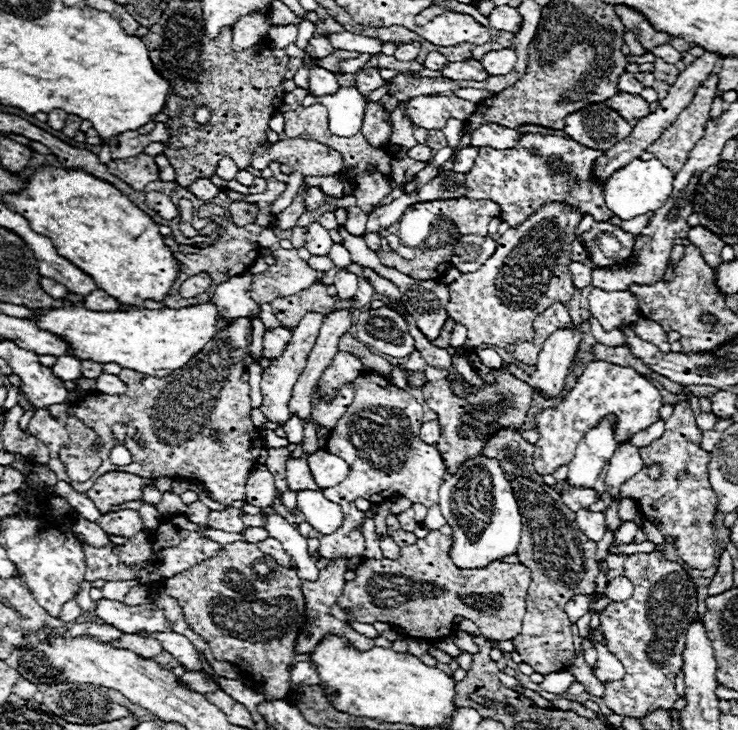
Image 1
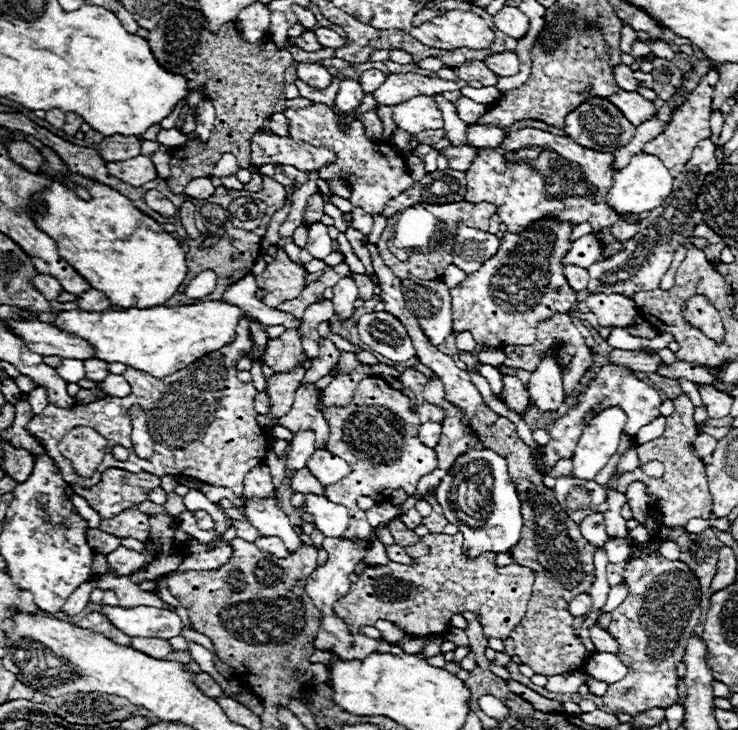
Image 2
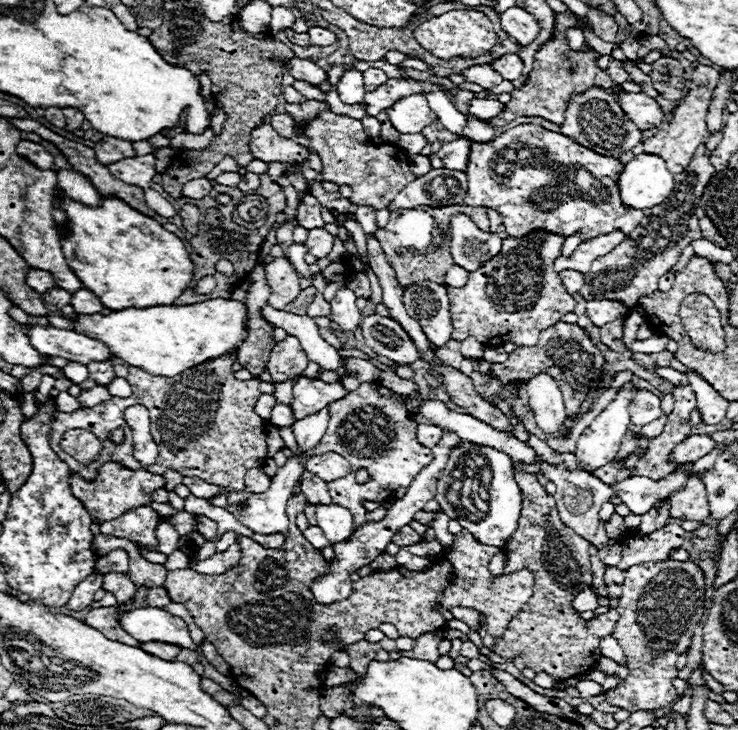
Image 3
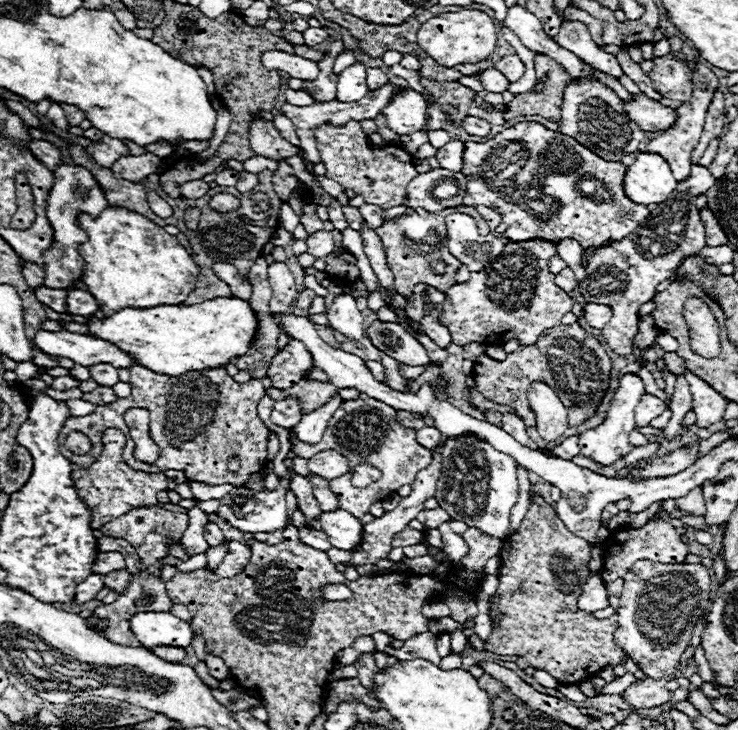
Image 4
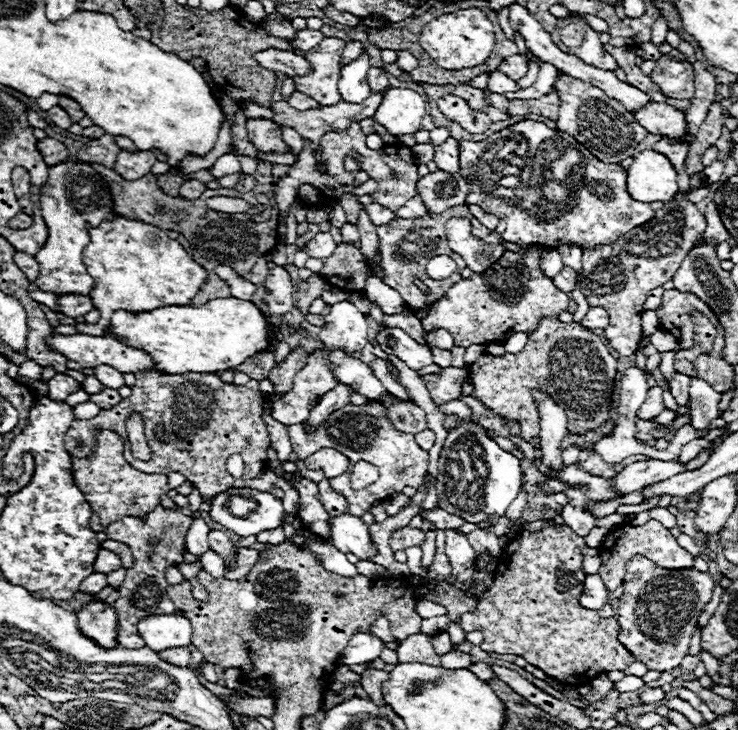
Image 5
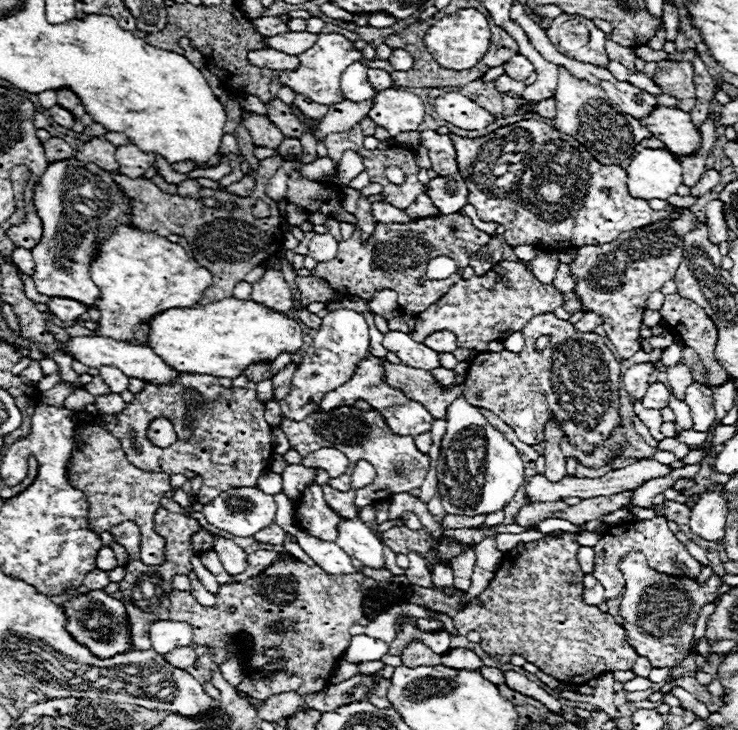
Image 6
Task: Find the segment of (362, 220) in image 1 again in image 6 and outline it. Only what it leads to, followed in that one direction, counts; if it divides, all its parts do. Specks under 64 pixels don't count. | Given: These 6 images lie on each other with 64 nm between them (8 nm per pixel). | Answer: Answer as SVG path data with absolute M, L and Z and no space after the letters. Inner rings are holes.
M374 202L372 204L372 216L374 216L376 222L382 222L382 224L410 222L410 218L402 210L398 210L398 208L390 206L390 204L384 204L384 202Z

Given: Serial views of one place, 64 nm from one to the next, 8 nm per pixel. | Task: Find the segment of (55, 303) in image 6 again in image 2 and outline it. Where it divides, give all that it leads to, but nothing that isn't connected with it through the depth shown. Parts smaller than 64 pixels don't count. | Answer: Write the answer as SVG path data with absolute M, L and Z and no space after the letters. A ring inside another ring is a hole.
M88 290L88 292L82 292L78 294L78 306L80 308L86 308L86 312L98 312L98 310L110 310L112 308L112 302L98 290Z

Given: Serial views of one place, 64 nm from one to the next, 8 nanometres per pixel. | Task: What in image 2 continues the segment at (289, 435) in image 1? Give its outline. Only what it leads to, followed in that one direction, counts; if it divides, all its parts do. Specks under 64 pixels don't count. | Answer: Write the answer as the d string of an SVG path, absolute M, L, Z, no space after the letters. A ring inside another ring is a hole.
M314 384L308 388L300 388L296 392L296 400L294 400L292 410L282 420L278 420L276 425L288 428L292 432L292 436L300 430L312 428L316 432L316 446L322 448L326 442L326 436L328 436L328 424L320 416L320 412L316 410L318 400L320 400L320 394L316 392Z

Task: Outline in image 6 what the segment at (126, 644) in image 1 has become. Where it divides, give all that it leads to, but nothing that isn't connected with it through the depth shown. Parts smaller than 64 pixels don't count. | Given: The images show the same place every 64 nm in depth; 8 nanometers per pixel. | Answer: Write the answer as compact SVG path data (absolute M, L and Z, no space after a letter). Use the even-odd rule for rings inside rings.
M174 648L164 656L164 660L170 660L170 664L174 664L176 668L188 668L194 666L196 654L192 648Z

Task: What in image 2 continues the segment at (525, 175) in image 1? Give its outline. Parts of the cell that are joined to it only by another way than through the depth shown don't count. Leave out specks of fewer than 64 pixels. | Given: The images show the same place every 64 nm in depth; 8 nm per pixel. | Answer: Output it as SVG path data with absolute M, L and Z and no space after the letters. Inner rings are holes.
M522 128L510 132L498 148L478 148L474 164L466 170L466 196L470 202L490 202L498 208L500 220L508 226L508 232L526 228L532 220L542 216L558 216L570 220L574 226L590 222L592 230L610 228L618 216L600 196L610 190L610 176L614 174L610 152L598 152L584 148L568 136L554 136L534 128ZM522 148L536 148L536 160L508 160L510 152Z

